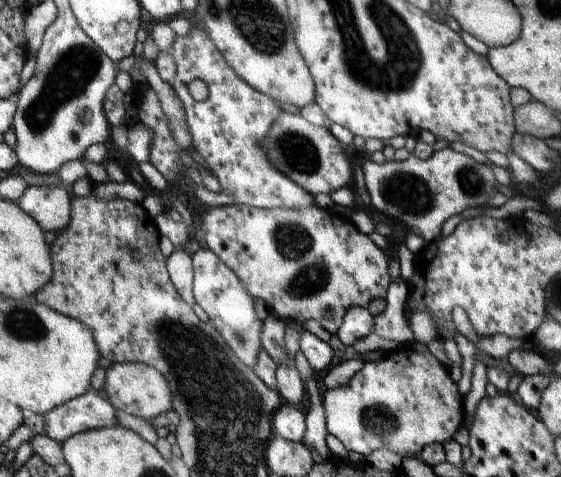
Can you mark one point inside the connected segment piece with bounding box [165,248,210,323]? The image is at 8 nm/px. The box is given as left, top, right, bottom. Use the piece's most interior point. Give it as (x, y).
(179, 264)

